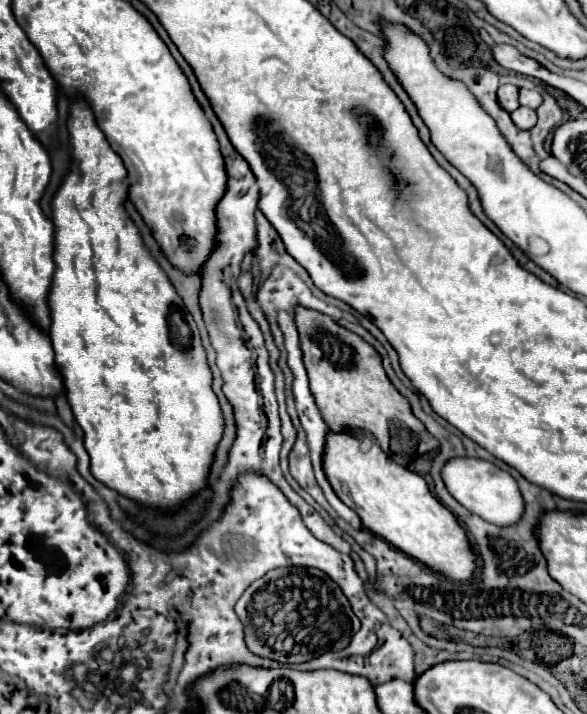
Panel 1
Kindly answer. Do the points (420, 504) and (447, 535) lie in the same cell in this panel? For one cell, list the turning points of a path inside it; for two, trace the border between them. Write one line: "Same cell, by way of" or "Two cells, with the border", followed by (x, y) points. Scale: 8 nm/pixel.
Same cell, by way of (433, 520)

